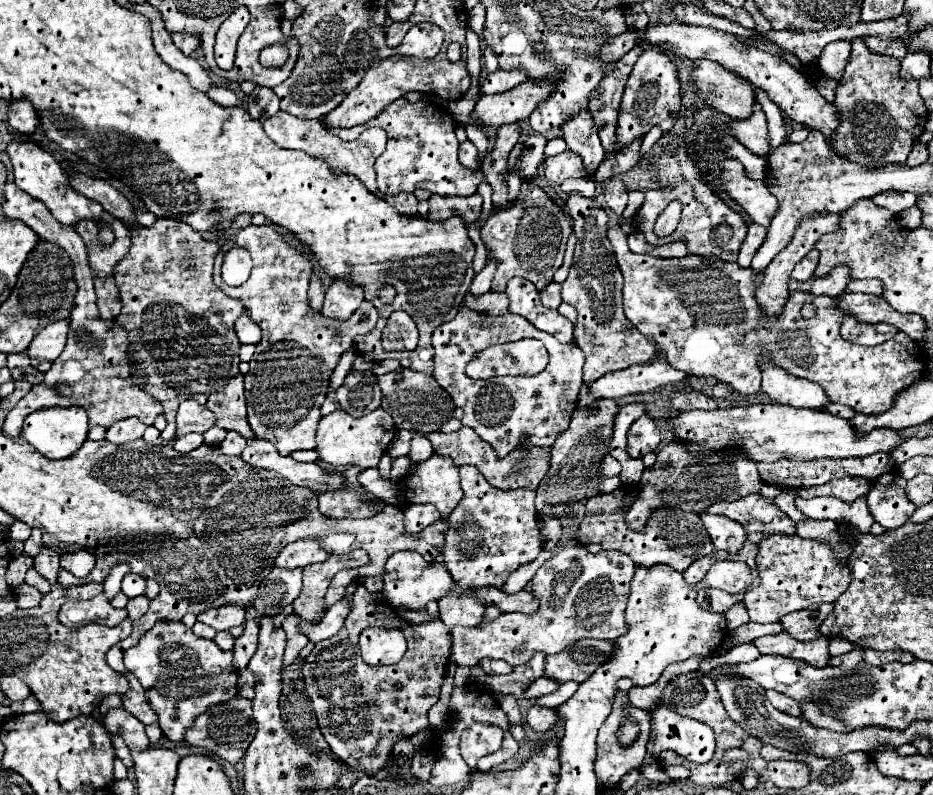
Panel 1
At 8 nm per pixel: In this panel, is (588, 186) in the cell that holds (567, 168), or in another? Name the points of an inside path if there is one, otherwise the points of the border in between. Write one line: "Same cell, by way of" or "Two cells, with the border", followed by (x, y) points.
Two cells, with the border (558, 187), (563, 182), (565, 182), (565, 180), (579, 179), (584, 178), (585, 176)

